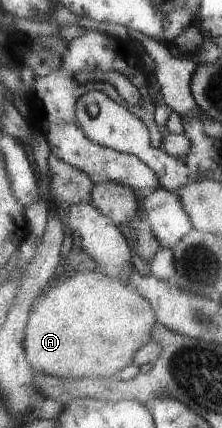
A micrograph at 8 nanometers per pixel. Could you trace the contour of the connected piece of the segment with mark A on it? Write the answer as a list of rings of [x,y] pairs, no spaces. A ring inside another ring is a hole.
[[[85,270],[83,272],[77,272],[77,274],[61,278],[60,282],[55,286],[55,288],[50,290],[45,294],[45,296],[43,296],[43,298],[41,297],[36,302],[31,311],[26,328],[26,355],[35,372],[37,373],[45,373],[48,375],[65,378],[114,377],[117,372],[121,372],[121,370],[123,370],[123,368],[127,368],[129,364],[134,364],[137,352],[154,340],[154,330],[156,329],[157,325],[158,316],[153,308],[153,305],[151,305],[150,302],[131,284],[122,283],[119,279],[116,279],[115,277],[112,277],[101,270]]]

